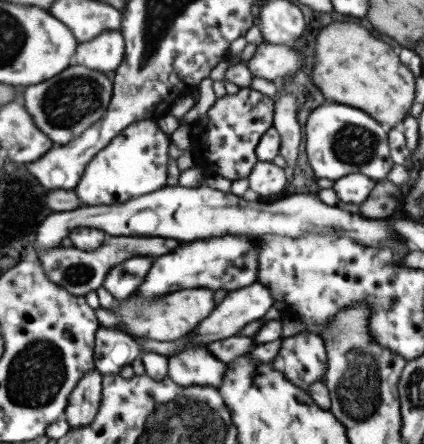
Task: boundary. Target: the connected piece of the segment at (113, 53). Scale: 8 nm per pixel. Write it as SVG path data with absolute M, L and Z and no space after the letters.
M105 30L100 36L82 42L77 48L75 64L113 74L124 62L125 36L118 30Z

